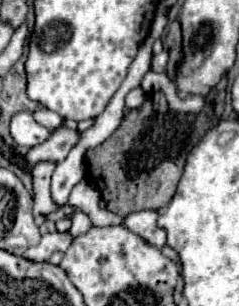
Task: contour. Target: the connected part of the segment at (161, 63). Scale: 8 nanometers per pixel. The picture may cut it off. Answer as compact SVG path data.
M165 49L157 55L153 55L151 58L151 71L155 71L155 73L166 72L168 60L169 53Z

